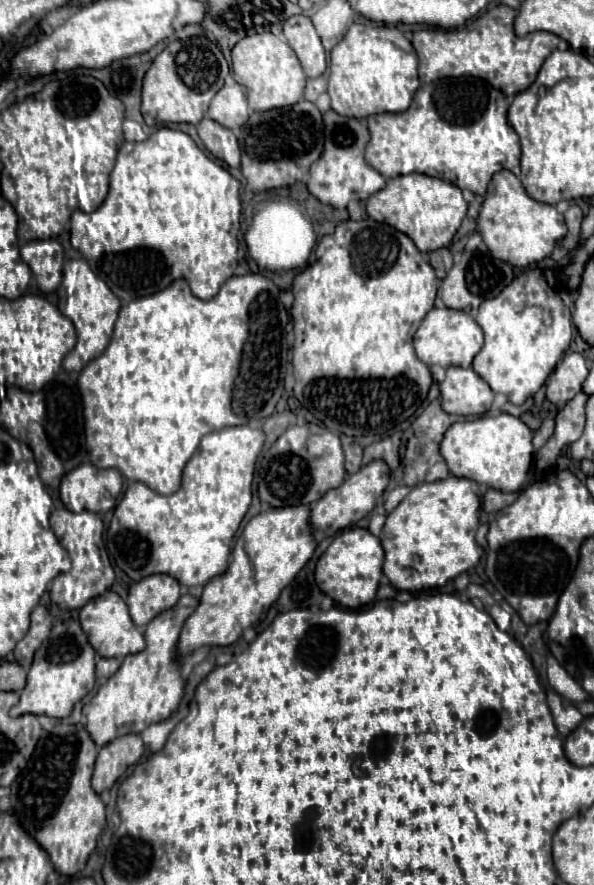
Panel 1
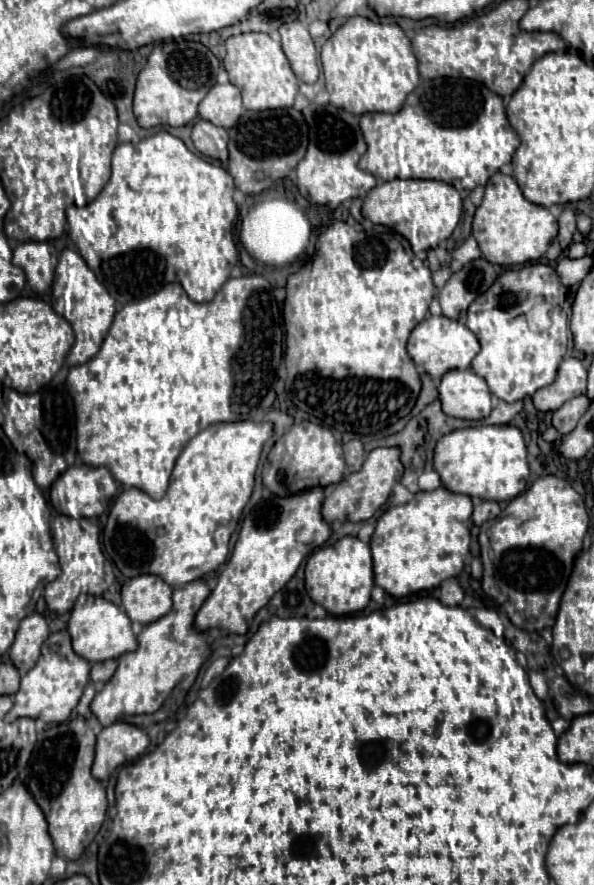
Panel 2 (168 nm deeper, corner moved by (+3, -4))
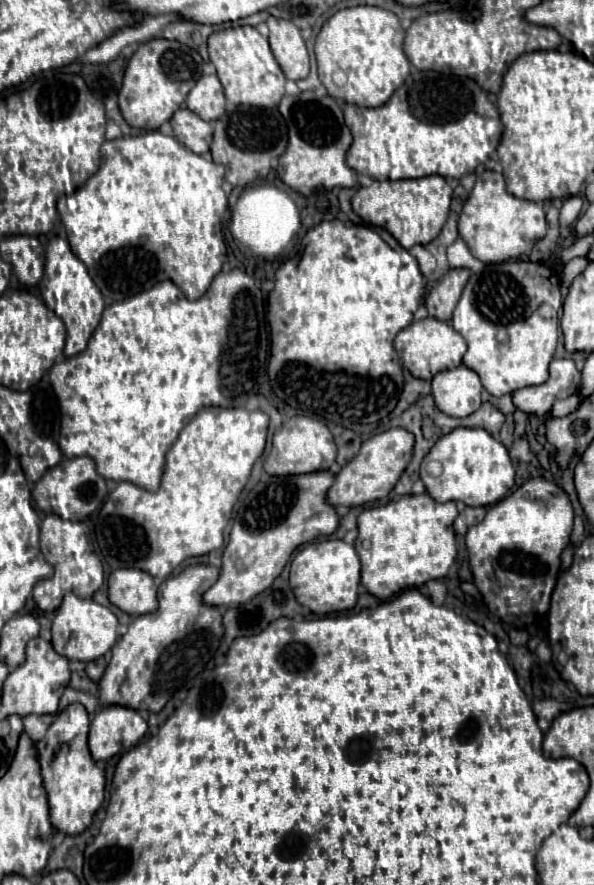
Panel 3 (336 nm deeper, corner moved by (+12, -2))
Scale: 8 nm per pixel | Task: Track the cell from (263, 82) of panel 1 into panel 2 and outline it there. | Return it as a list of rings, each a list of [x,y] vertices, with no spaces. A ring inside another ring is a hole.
[[[250,32],[230,36],[226,40],[224,68],[230,76],[230,82],[240,88],[244,108],[270,110],[270,108],[290,108],[294,104],[294,96],[298,92],[298,78],[294,76],[280,42],[272,40],[268,34]]]

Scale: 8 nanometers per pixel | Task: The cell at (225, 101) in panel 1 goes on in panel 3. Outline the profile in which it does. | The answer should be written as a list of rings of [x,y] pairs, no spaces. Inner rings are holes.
[[[201,76],[185,102],[191,112],[207,122],[219,120],[225,114],[225,104],[225,92],[217,76]]]

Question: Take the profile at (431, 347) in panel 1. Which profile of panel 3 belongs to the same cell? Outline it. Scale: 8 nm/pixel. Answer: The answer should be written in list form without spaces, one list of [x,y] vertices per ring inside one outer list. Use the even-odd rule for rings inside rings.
[[[423,318],[401,330],[395,338],[395,350],[403,362],[403,366],[421,380],[431,380],[441,370],[453,370],[461,364],[463,354],[467,352],[467,344],[463,336],[447,322],[437,318]]]

